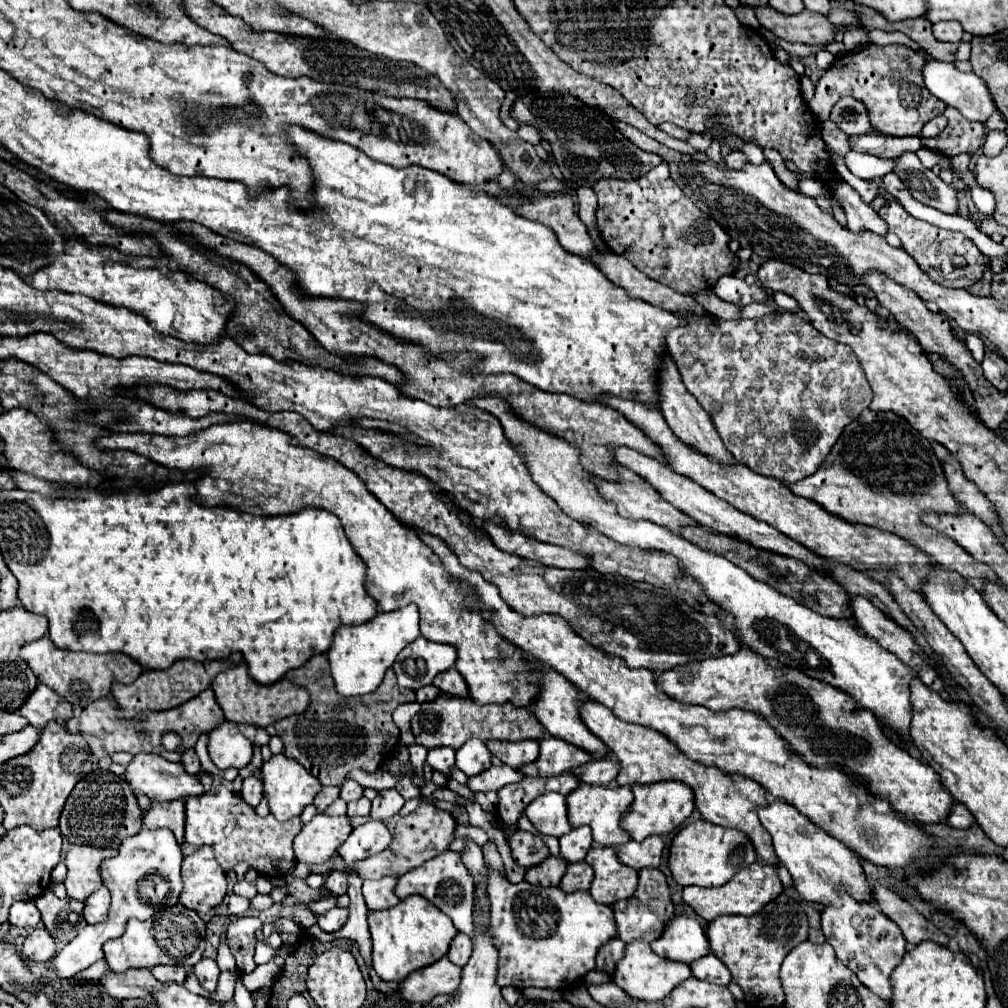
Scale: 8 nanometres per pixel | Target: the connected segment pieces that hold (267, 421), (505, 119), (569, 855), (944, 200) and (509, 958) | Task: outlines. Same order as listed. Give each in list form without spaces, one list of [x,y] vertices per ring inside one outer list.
[[[154,385],[154,387],[140,387],[138,395],[148,399],[156,407],[164,407],[168,411],[184,411],[190,417],[202,417],[208,411],[226,411],[226,413],[240,413],[242,417],[254,419],[260,425],[280,429],[288,433],[296,445],[308,447],[318,451],[326,457],[336,459],[346,469],[354,471],[368,487],[368,491],[400,521],[410,527],[418,527],[426,533],[438,535],[460,559],[460,563],[470,569],[482,573],[482,577],[496,585],[502,599],[522,615],[538,615],[538,613],[558,613],[562,615],[576,633],[580,633],[588,643],[596,645],[598,649],[622,657],[628,667],[646,667],[654,673],[662,673],[674,669],[678,665],[686,665],[692,661],[702,661],[708,657],[722,657],[732,655],[740,649],[738,639],[730,629],[722,625],[716,615],[706,615],[700,611],[698,605],[686,605],[680,597],[664,587],[654,587],[650,583],[640,583],[626,579],[622,575],[602,575],[598,571],[580,569],[556,569],[546,567],[538,561],[528,561],[524,557],[516,557],[510,553],[500,551],[486,533],[474,535],[474,531],[458,519],[452,509],[448,509],[442,499],[434,493],[434,485],[416,473],[390,467],[364,451],[358,443],[336,437],[332,431],[318,431],[314,429],[304,417],[290,411],[268,413],[244,399],[232,399],[220,391],[188,391],[180,393],[170,387]]]
[[[506,91],[506,97],[502,102],[499,112],[500,119],[504,123],[504,125],[506,125],[509,129],[512,129],[514,131],[518,130],[519,125],[518,123],[516,123],[516,121],[514,121],[514,119],[511,118],[510,112],[516,97],[516,92],[514,93],[514,91]]]
[[[586,825],[576,827],[570,833],[566,833],[566,835],[560,837],[560,855],[568,863],[582,861],[586,857],[586,853],[588,853],[590,847],[592,847],[592,831]]]
[[[902,153],[894,157],[894,173],[906,183],[906,189],[920,203],[934,207],[942,213],[956,213],[956,191],[946,185],[932,169],[926,169],[916,153]]]
[[[490,843],[484,847],[484,859],[490,863],[490,883],[488,883],[488,895],[492,903],[492,935],[498,949],[498,985],[500,987],[516,987],[518,991],[524,991],[528,987],[540,987],[540,989],[556,989],[564,991],[570,985],[584,979],[588,971],[594,969],[596,951],[602,943],[616,937],[616,923],[614,913],[610,905],[602,905],[590,897],[588,891],[574,891],[564,893],[560,887],[538,887],[530,885],[528,881],[522,883],[510,883],[502,877],[502,859],[496,851],[496,845]]]

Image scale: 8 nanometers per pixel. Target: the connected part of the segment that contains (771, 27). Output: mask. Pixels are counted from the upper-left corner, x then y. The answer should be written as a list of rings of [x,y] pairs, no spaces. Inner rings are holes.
[[[756,7],[756,19],[776,37],[792,43],[828,43],[834,37],[834,25],[820,13],[802,11],[798,15],[782,15],[768,7]]]

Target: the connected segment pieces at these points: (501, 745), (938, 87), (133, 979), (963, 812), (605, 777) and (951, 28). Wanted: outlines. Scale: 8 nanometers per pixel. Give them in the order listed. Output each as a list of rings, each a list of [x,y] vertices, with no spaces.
[[[522,739],[518,743],[514,741],[486,741],[486,747],[490,749],[490,753],[494,757],[498,757],[502,763],[518,769],[526,763],[532,763],[536,761],[538,757],[538,741],[532,741],[532,739]]]
[[[934,59],[926,61],[922,73],[924,73],[924,83],[926,83],[928,91],[932,95],[936,95],[940,101],[944,101],[946,105],[958,109],[966,119],[986,123],[986,119],[996,111],[994,101],[990,99],[990,91],[978,75],[962,73],[954,67],[954,63],[942,63],[942,61],[934,61]]]
[[[130,969],[124,973],[106,971],[100,979],[100,985],[106,989],[106,993],[118,1001],[122,999],[134,999],[140,997],[146,1003],[154,1003],[150,991],[158,989],[158,981],[148,969]]]
[[[956,803],[948,815],[948,825],[956,829],[968,829],[972,823],[974,823],[974,817],[970,815],[970,811],[962,803]]]
[[[602,757],[590,763],[584,763],[580,767],[574,767],[572,773],[578,775],[582,783],[592,783],[592,785],[608,785],[616,779],[620,771],[620,763],[612,757]]]
[[[940,21],[934,23],[934,37],[938,41],[948,41],[948,43],[958,43],[964,35],[964,29],[958,21]]]

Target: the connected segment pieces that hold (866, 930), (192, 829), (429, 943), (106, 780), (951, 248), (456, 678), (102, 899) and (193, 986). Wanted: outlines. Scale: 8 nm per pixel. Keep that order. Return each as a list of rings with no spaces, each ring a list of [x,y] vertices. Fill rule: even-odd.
[[[840,883],[836,885],[836,891],[840,893],[840,907],[826,905],[822,911],[822,931],[828,943],[834,947],[836,957],[850,967],[858,979],[880,999],[890,1003],[892,999],[892,987],[890,987],[890,973],[900,965],[904,953],[906,953],[906,939],[902,931],[886,917],[882,911],[878,911],[876,903],[860,903],[854,899],[846,887]]]
[[[220,785],[202,795],[186,799],[186,837],[182,843],[182,853],[190,855],[198,851],[202,845],[210,845],[216,853],[218,863],[224,871],[230,871],[238,863],[246,861],[254,871],[272,879],[288,879],[296,867],[296,859],[292,853],[292,841],[302,829],[300,817],[278,821],[272,815],[260,817],[254,807],[250,807],[238,793]]]
[[[412,895],[402,899],[398,905],[368,913],[368,925],[372,933],[372,965],[382,981],[404,981],[412,971],[418,969],[418,961],[438,961],[448,953],[450,941],[456,935],[456,927],[428,899]]]
[[[94,769],[76,783],[60,815],[58,829],[70,843],[118,849],[122,839],[132,837],[142,829],[142,811],[136,803],[136,795],[132,793],[124,777],[118,777],[110,771]]]
[[[888,201],[878,215],[882,215],[882,219],[888,225],[888,231],[898,235],[902,241],[902,249],[906,253],[910,253],[916,263],[936,281],[942,283],[946,287],[970,287],[972,283],[976,283],[978,279],[982,279],[984,267],[988,263],[988,259],[980,253],[980,249],[962,233],[958,231],[946,231],[946,229],[938,229],[926,221],[914,219],[898,201]],[[954,255],[962,255],[966,259],[964,267],[954,267],[952,257]]]
[[[452,667],[452,671],[444,671],[442,675],[434,677],[434,685],[446,693],[446,695],[458,695],[458,697],[470,697],[470,691],[466,687],[466,681],[462,679],[462,675],[456,671],[456,667]]]
[[[100,887],[86,899],[84,919],[88,923],[102,923],[108,919],[108,909],[110,909],[110,891],[106,887]]]
[[[188,975],[188,979],[186,979],[186,989],[188,991],[192,991],[192,993],[196,993],[196,995],[202,995],[202,997],[206,997],[206,999],[210,999],[212,1001],[212,993],[208,993],[206,989],[202,989],[200,987],[200,983],[198,983],[198,979],[194,977],[194,975]]]

